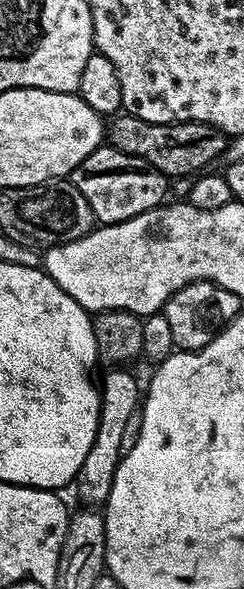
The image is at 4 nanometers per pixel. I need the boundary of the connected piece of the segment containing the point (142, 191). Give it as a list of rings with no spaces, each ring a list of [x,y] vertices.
[[[101,144],[94,152],[90,152],[90,156],[86,156],[86,160],[72,170],[70,180],[78,192],[86,196],[86,204],[90,204],[100,224],[130,220],[161,205],[170,194],[169,179],[158,172],[158,168],[146,164],[146,160],[138,160],[138,156],[126,156],[126,152],[118,152],[107,144]]]

